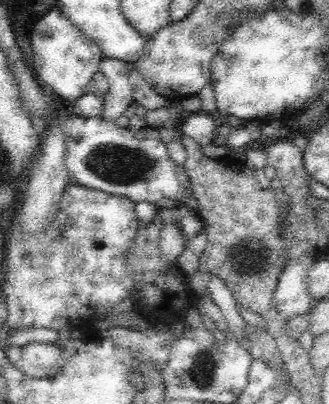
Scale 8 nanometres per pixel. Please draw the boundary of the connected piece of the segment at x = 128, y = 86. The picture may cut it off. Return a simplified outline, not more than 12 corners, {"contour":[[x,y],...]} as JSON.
{"contour":[[103,57],[109,82],[101,118],[114,122],[147,81],[138,63]]}

